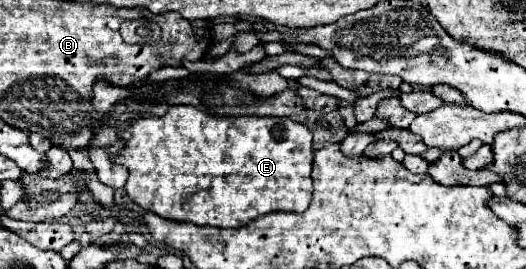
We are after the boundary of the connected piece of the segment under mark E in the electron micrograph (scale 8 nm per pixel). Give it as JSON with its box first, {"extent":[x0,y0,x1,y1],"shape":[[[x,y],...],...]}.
{"extent":[114,106,312,228],"shape":[[[174,106],[170,108],[164,116],[150,116],[150,118],[140,118],[136,120],[128,130],[120,132],[120,138],[126,140],[124,150],[114,158],[114,162],[122,164],[128,168],[128,180],[126,180],[126,192],[128,196],[140,204],[146,212],[154,212],[162,218],[168,220],[178,220],[178,222],[192,222],[192,224],[206,224],[206,226],[218,226],[218,228],[242,228],[250,224],[254,218],[270,212],[296,212],[302,214],[310,200],[312,200],[312,132],[308,126],[294,122],[290,118],[274,118],[274,116],[224,116],[224,118],[214,118],[194,106]]]}

